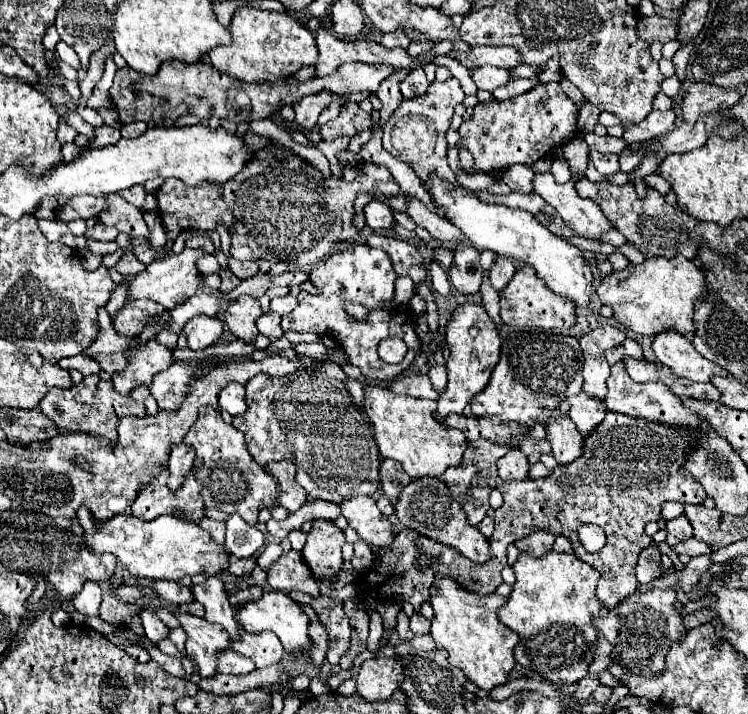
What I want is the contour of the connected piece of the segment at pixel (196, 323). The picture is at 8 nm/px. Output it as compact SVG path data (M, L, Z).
M199 315L189 319L189 323L183 327L183 333L187 335L189 349L199 351L213 345L213 341L219 339L219 335L223 333L223 323L217 317Z

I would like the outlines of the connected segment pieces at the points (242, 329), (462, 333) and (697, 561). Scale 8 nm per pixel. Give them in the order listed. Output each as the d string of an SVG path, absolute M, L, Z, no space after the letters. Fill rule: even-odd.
M249 295L237 297L225 311L225 323L233 331L235 337L243 339L245 343L251 343L257 335L255 319L261 315L261 303L259 299L253 299Z
M463 303L451 313L451 319L445 327L445 343L449 347L447 357L449 383L447 389L439 395L437 411L433 413L435 419L439 421L443 421L451 411L463 411L471 403L471 399L487 387L491 373L499 361L499 333L481 305Z
M699 555L699 557L691 557L691 561L681 569L681 571L675 571L675 573L669 573L667 577L657 577L653 579L651 583L647 585L637 585L635 587L635 593L647 593L651 589L681 589L689 599L693 597L693 589L695 585L699 583L699 577L705 573L705 569L709 569L711 565L711 559L709 555Z

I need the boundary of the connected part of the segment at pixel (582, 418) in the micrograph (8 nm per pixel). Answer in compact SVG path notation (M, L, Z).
M579 393L579 395L573 395L569 399L569 417L571 421L577 425L577 431L583 435L583 437L589 437L591 431L605 419L605 405L601 405L601 399L593 399L585 393Z

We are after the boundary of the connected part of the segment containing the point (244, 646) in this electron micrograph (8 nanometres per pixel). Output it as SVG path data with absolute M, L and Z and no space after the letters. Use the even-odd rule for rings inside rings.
M239 625L239 641L233 641L231 649L253 659L259 669L279 663L283 657L281 643L279 643L277 635L273 635L273 633L247 633L241 625Z

